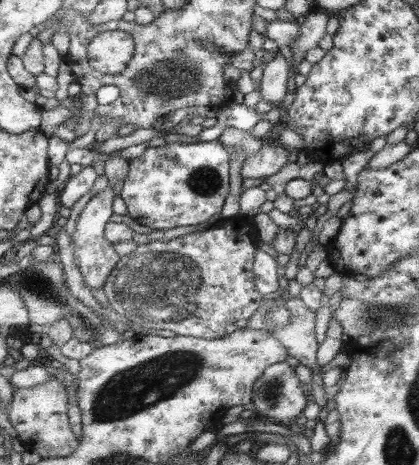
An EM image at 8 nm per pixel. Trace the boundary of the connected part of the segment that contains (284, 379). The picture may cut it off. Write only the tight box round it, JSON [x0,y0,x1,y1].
[251,361,308,426]

